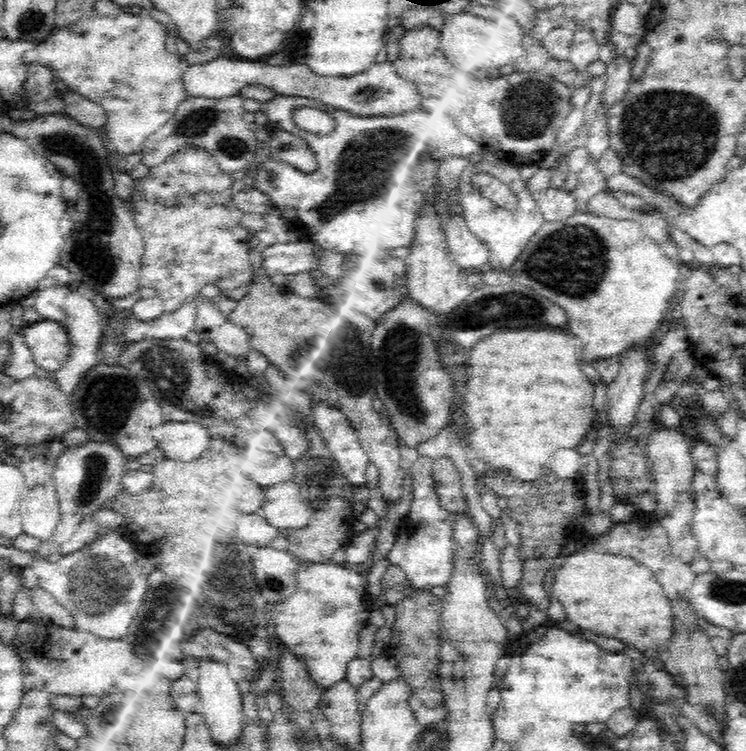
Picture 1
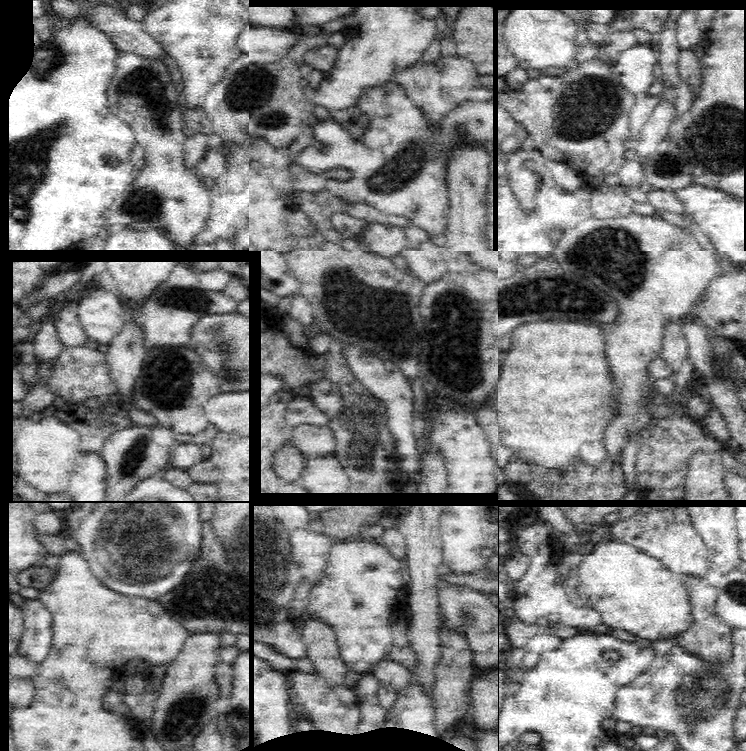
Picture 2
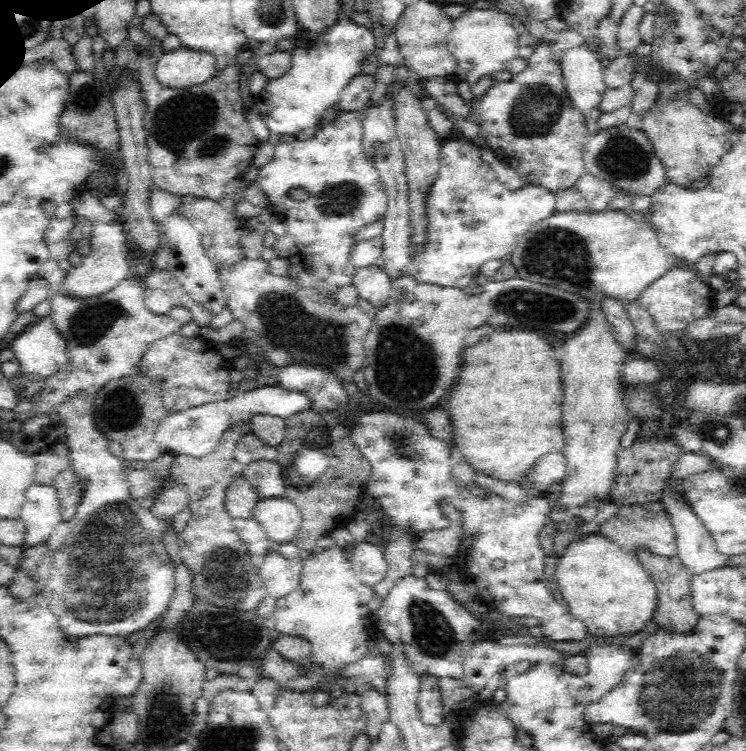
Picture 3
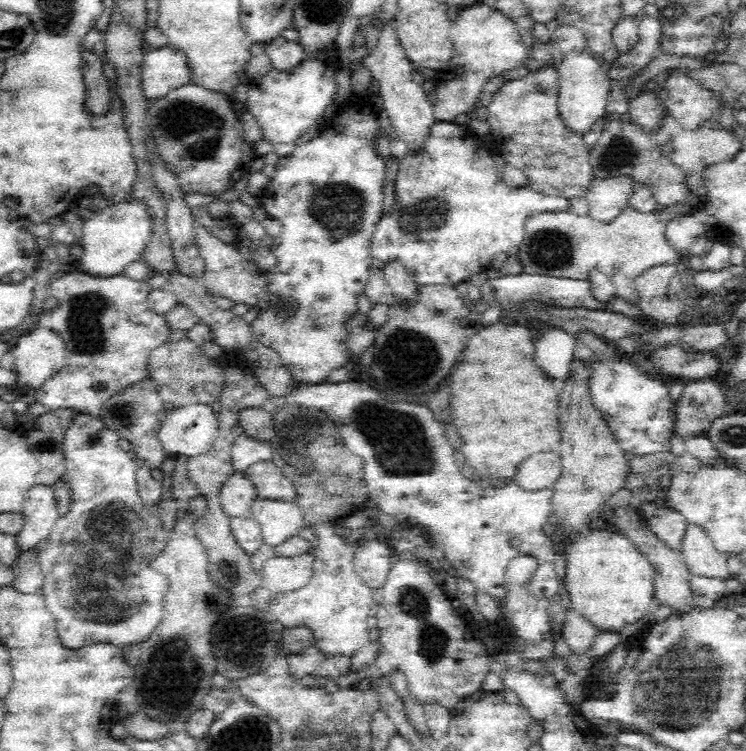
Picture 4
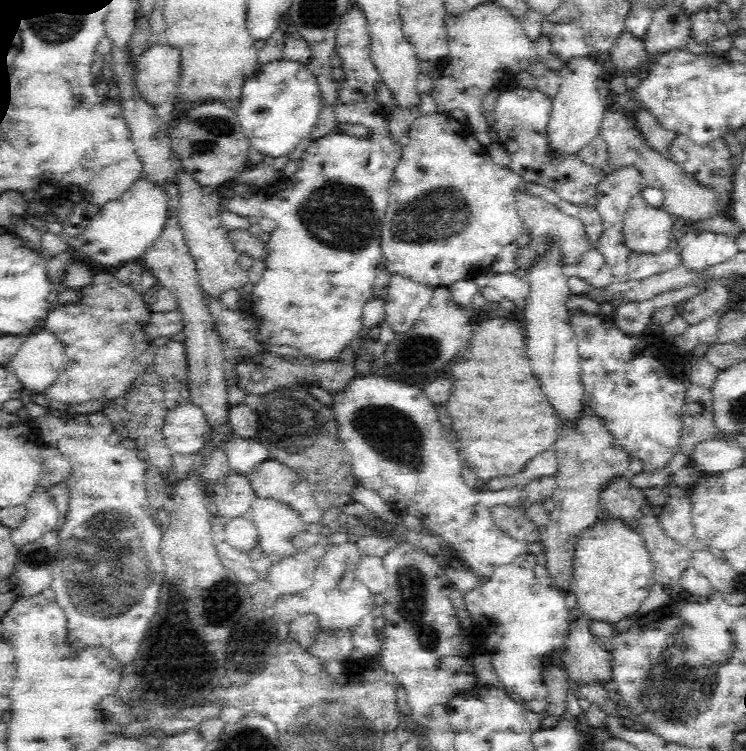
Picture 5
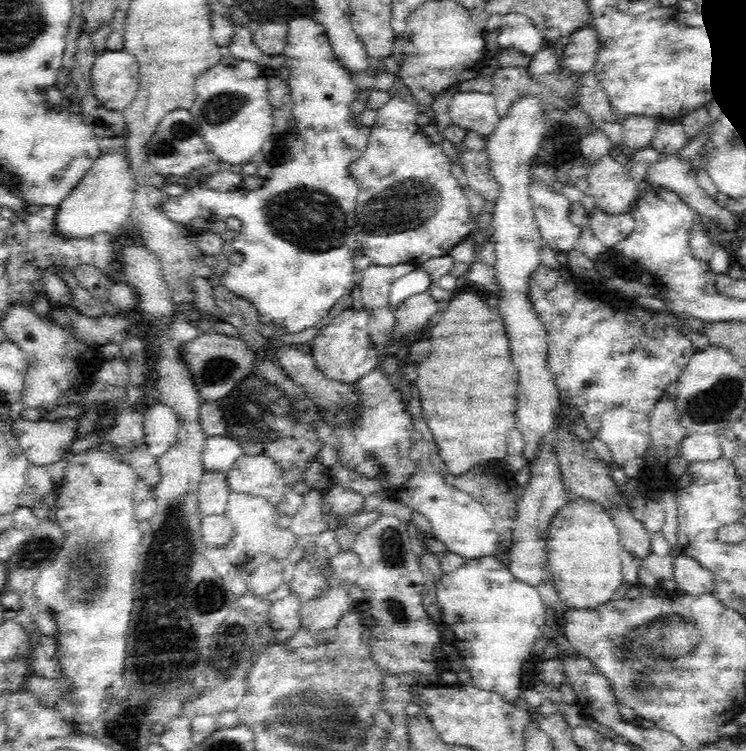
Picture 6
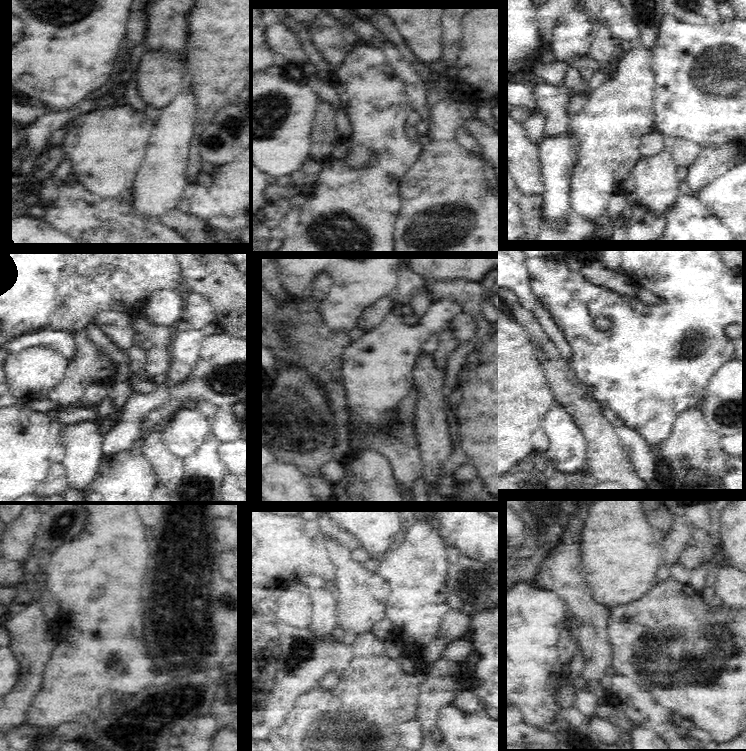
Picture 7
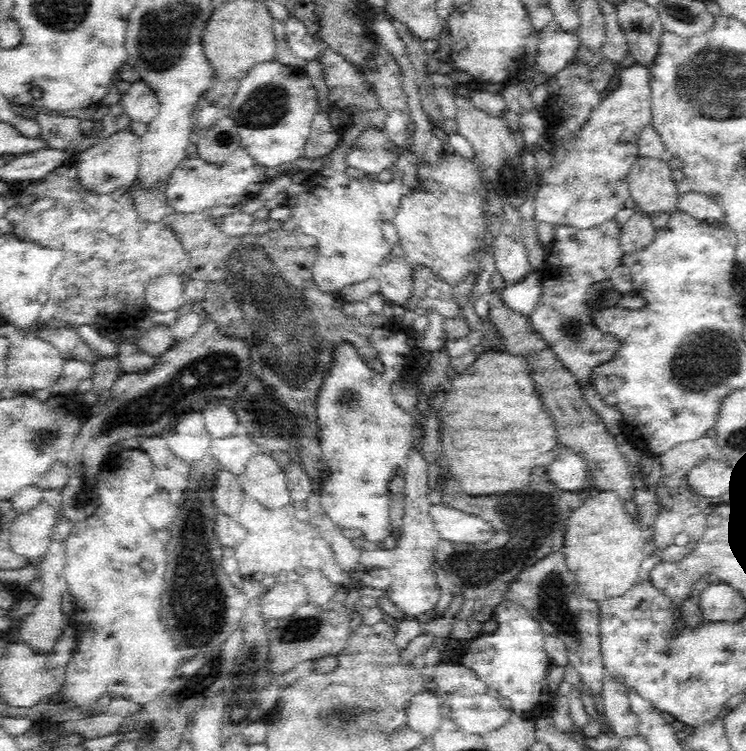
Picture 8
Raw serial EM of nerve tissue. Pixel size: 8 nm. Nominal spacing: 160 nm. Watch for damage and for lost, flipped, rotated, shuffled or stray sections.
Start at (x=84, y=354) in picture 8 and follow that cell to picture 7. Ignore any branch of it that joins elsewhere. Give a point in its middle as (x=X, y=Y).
(x=63, y=341)

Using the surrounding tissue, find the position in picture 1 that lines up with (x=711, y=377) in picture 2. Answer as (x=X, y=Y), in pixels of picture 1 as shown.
(x=673, y=377)

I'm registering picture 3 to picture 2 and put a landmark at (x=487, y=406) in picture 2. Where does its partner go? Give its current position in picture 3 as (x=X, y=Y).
(x=437, y=431)

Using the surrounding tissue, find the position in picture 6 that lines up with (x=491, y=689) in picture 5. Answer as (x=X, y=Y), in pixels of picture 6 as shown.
(x=474, y=680)

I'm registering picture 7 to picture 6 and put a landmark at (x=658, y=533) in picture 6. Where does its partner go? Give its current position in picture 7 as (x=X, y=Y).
(x=697, y=534)

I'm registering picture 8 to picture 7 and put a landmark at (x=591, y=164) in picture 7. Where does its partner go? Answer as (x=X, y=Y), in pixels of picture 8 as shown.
(x=582, y=183)

